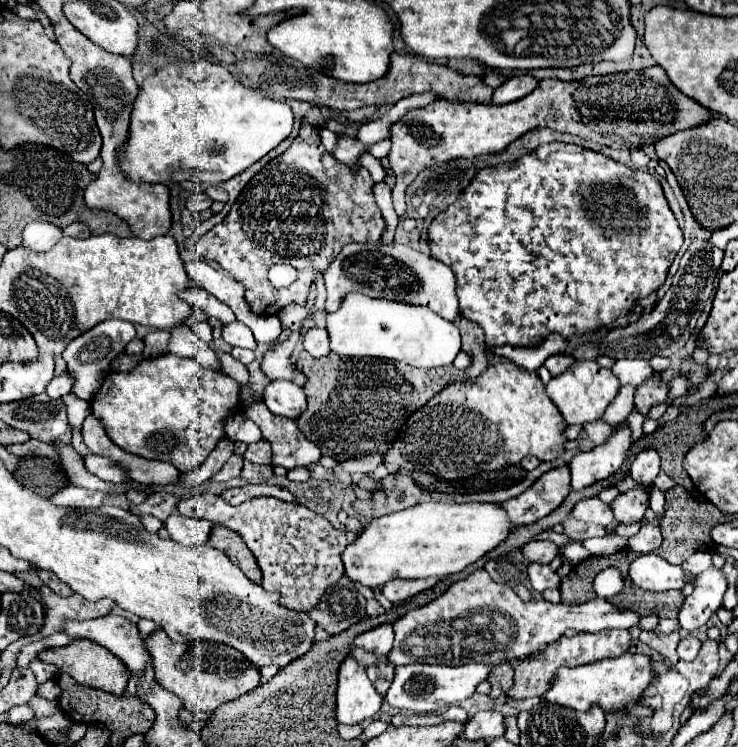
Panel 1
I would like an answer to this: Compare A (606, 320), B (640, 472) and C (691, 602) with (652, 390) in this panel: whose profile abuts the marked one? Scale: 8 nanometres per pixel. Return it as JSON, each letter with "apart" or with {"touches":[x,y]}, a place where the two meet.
{"A":"apart","B":"apart","C":"apart"}

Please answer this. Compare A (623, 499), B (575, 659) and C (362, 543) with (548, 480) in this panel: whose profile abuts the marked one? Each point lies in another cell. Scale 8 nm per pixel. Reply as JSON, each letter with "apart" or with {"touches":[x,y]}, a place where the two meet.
{"A":"apart","B":"apart","C":{"touches":[507,515]}}

